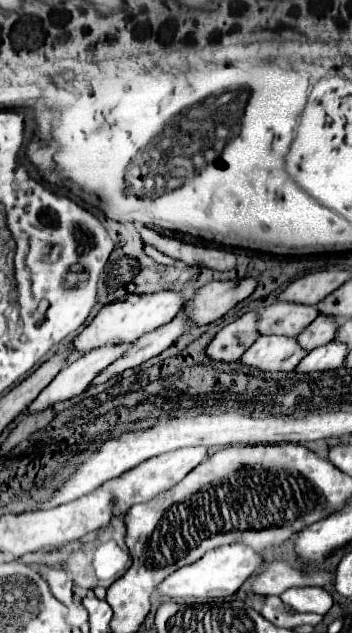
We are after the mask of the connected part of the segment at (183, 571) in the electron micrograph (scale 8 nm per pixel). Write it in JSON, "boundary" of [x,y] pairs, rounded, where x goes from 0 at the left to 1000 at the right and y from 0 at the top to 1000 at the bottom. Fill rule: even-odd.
{"boundary":[[[696,859],[628,863],[611,869],[594,869],[554,891],[520,894],[503,904],[491,904],[486,910],[474,910],[452,926],[452,938],[480,942],[486,948],[509,954],[574,954],[594,948],[634,948],[645,942],[662,942],[690,926],[690,919],[730,904],[730,897],[741,891],[747,891],[741,875],[730,875],[724,869],[713,869]]]}

